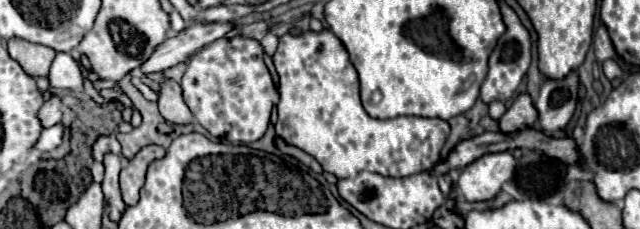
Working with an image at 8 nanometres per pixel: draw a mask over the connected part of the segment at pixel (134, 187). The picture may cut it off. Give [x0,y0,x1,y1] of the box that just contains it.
[121,145,165,207]

